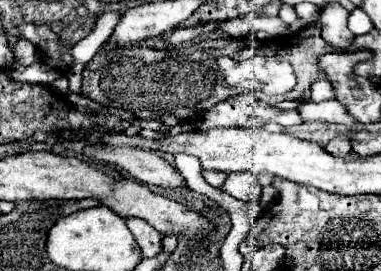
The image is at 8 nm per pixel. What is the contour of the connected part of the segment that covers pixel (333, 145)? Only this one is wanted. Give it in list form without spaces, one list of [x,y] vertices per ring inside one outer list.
[[[337,134],[327,146],[327,152],[331,152],[333,156],[347,156],[351,152],[351,136],[347,134]]]

